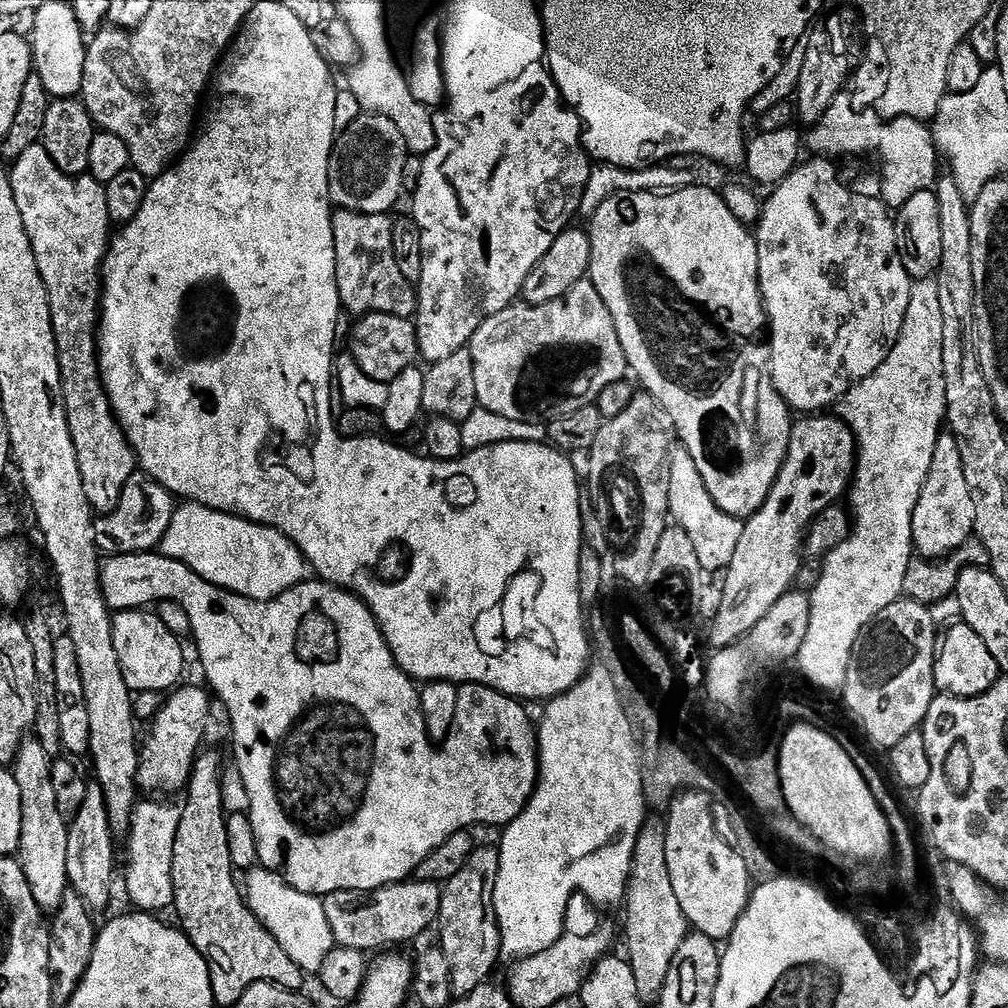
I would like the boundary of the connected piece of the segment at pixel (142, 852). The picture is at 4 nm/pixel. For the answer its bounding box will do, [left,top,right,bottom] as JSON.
[124,798,180,914]

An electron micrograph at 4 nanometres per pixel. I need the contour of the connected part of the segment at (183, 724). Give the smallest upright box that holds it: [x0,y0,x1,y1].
[136,687,209,794]

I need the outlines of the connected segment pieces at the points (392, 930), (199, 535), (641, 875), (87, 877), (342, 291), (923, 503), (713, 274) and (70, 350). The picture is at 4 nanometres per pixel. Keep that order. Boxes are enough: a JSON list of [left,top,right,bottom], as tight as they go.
[[323,878,441,954],[159,502,306,600],[624,814,690,1002],[66,791,116,910],[332,211,416,318],[912,434,974,558],[586,186,794,518],[10,143,138,510]]

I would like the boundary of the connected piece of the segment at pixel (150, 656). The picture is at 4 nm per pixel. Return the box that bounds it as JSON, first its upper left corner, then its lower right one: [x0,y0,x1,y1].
[112,611,184,694]

